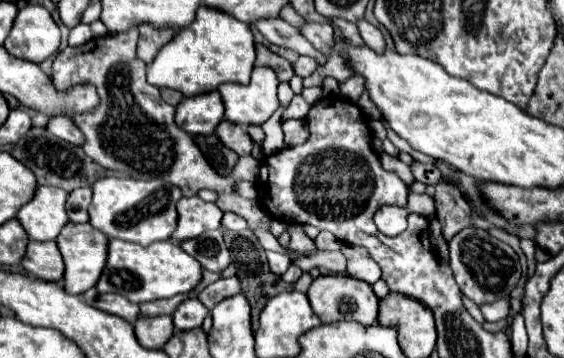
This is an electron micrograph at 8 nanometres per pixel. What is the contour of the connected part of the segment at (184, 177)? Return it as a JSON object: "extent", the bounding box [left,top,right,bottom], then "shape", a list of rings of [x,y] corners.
{"extent":[53,28,271,230],"shape":[[[129,28],[127,32],[115,32],[115,34],[105,34],[101,38],[91,38],[89,42],[85,42],[83,46],[71,48],[67,46],[65,50],[61,50],[55,60],[53,60],[53,84],[59,90],[67,90],[73,84],[79,82],[91,82],[97,86],[97,92],[101,96],[101,106],[91,112],[91,116],[71,116],[71,120],[75,124],[79,124],[79,128],[83,130],[83,134],[87,136],[87,144],[83,144],[83,150],[87,152],[87,156],[91,156],[97,164],[101,164],[103,168],[109,170],[117,170],[123,172],[131,178],[161,178],[167,180],[169,184],[175,184],[183,190],[183,196],[195,196],[201,188],[209,188],[213,192],[217,192],[217,206],[223,212],[235,212],[239,216],[243,216],[249,222],[249,228],[255,230],[259,226],[269,230],[269,222],[271,222],[271,214],[267,212],[267,208],[263,208],[263,204],[259,200],[243,200],[237,194],[237,184],[241,180],[257,180],[259,176],[259,162],[253,160],[251,156],[241,156],[233,168],[233,182],[229,180],[229,176],[219,176],[211,164],[207,164],[205,156],[201,154],[199,146],[195,144],[193,136],[187,134],[185,130],[181,130],[175,124],[175,108],[169,106],[167,102],[163,102],[159,88],[151,86],[145,78],[145,62],[137,58],[135,48],[137,48],[137,38],[139,32],[137,28]]]}

